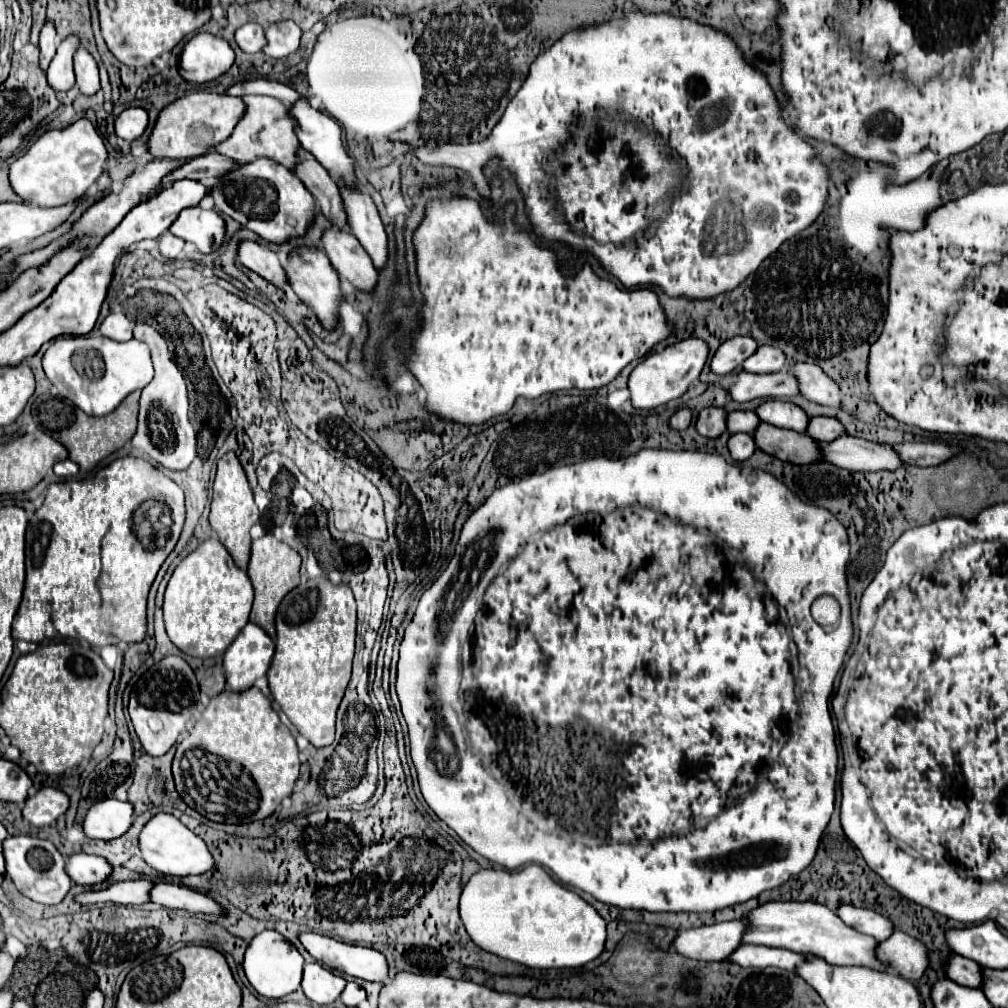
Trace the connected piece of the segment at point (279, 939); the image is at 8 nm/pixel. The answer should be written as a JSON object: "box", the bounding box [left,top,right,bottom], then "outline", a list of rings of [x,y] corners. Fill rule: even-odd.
{"box":[243,930,303,1000],"outline":[[[265,930],[251,940],[251,944],[245,952],[243,968],[245,968],[247,980],[261,996],[279,1000],[299,988],[301,972],[303,972],[303,956],[291,942],[285,940],[285,936],[281,936],[275,930]]]}

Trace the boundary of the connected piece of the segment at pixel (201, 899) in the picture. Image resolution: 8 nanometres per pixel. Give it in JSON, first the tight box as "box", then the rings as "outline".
{"box":[149,882,223,914],"outline":[[[157,882],[149,890],[149,900],[167,908],[183,908],[187,912],[203,912],[203,914],[223,914],[223,908],[211,900],[209,896],[195,892],[187,886]]]}

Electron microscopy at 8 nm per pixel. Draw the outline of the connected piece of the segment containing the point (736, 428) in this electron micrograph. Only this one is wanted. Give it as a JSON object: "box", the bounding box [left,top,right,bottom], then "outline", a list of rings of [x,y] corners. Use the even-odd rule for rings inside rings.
{"box":[727,412,759,434],"outline":[[[731,412],[727,416],[727,426],[729,426],[729,432],[749,432],[753,434],[755,428],[759,426],[759,416],[755,412]]]}

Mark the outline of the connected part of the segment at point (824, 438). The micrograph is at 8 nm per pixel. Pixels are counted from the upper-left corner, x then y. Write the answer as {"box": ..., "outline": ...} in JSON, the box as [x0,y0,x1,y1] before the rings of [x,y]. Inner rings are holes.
{"box":[807,416,845,444],"outline":[[[817,416],[817,418],[811,418],[807,432],[809,432],[809,436],[817,436],[817,440],[827,444],[827,442],[833,442],[835,438],[839,438],[845,432],[845,426],[837,418]]]}

